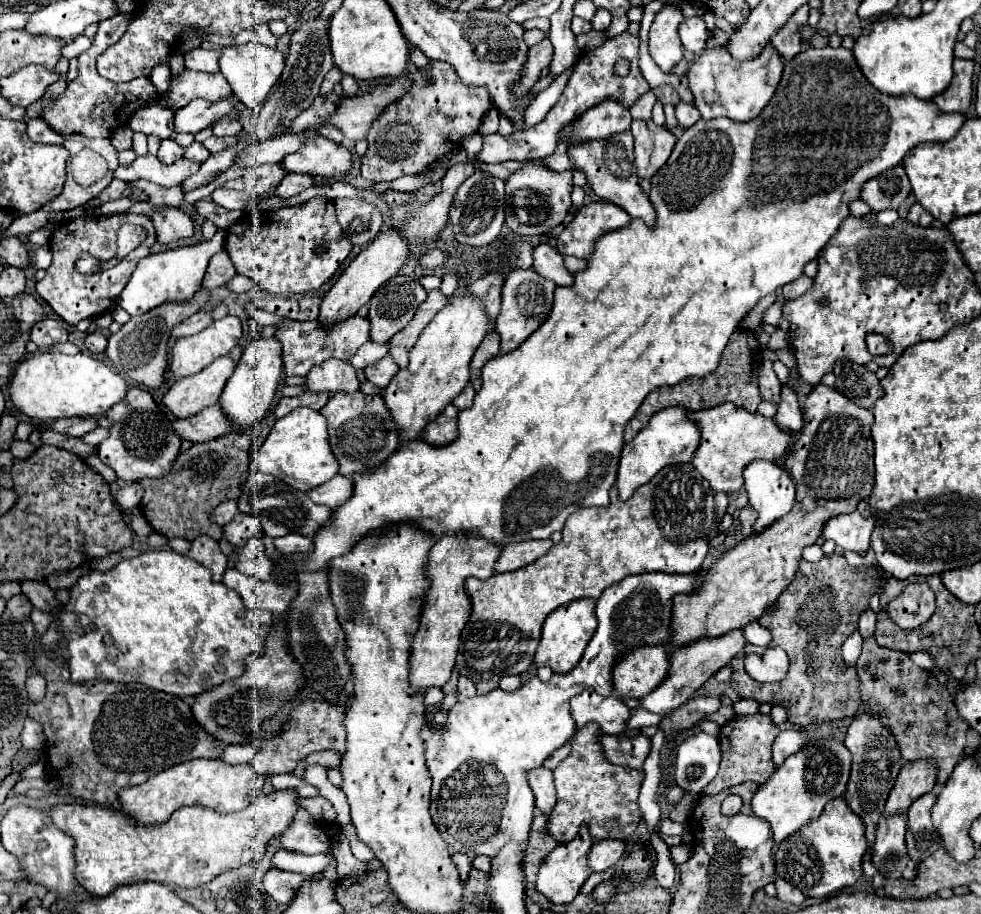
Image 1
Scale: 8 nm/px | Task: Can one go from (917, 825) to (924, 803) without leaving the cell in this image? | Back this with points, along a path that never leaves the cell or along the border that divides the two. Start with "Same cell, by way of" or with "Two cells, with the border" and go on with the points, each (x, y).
Same cell, by way of (913, 815)

